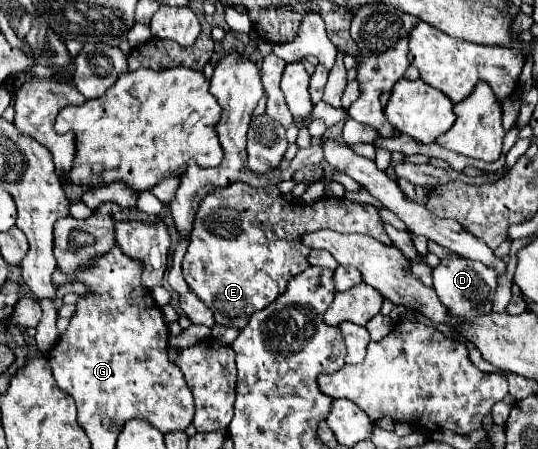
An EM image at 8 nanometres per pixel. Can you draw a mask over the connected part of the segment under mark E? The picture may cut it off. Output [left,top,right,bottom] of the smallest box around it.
[182,182,392,330]

